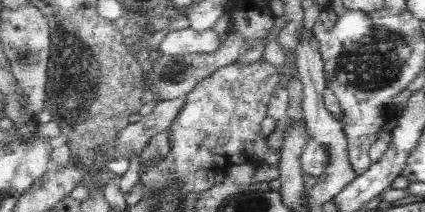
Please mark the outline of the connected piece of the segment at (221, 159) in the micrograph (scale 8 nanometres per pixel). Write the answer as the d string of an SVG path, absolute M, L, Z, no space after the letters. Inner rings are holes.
M259 60L251 65L230 65L216 71L206 80L203 80L190 94L184 105L184 110L180 112L177 120L172 126L171 153L153 167L141 166L141 176L139 180L146 189L159 185L164 177L170 172L177 171L181 178L186 178L190 173L196 172L203 165L215 166L219 171L236 165L253 164L256 166L266 165L268 167L278 167L282 162L280 150L272 149L268 144L268 137L262 133L260 123L266 118L268 104L272 100L272 92L279 81L278 69L268 66L264 61Z

